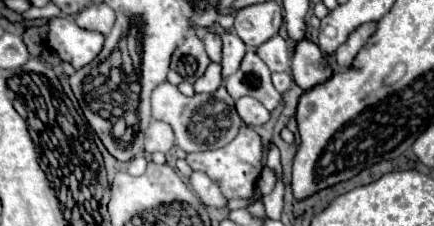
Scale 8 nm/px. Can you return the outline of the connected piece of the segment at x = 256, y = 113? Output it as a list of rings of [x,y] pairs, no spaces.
[[[242,97],[242,99],[238,99],[236,101],[236,111],[242,117],[242,121],[246,125],[250,125],[250,127],[264,125],[270,119],[270,111],[260,101],[256,101],[254,97]]]

